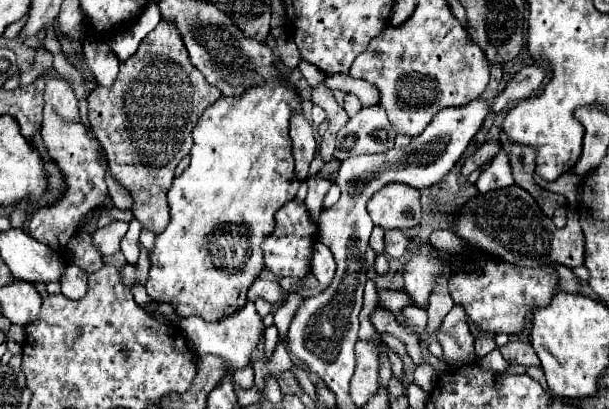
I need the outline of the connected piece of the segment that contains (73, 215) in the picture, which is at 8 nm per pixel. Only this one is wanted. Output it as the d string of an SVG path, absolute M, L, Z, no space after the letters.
M53 67L43 69L41 77L45 79L45 91L43 91L45 109L43 109L41 133L43 133L43 141L45 141L45 147L47 147L51 159L57 161L57 165L61 167L61 171L65 175L67 193L57 205L35 211L35 215L29 223L29 231L37 241L41 241L45 245L53 245L53 249L65 251L67 241L73 237L81 217L87 211L97 209L101 205L103 197L107 195L105 167L99 161L99 145L93 143L85 135L85 127L79 119L79 107L77 107L77 99L73 95L71 85L67 81L55 77Z

